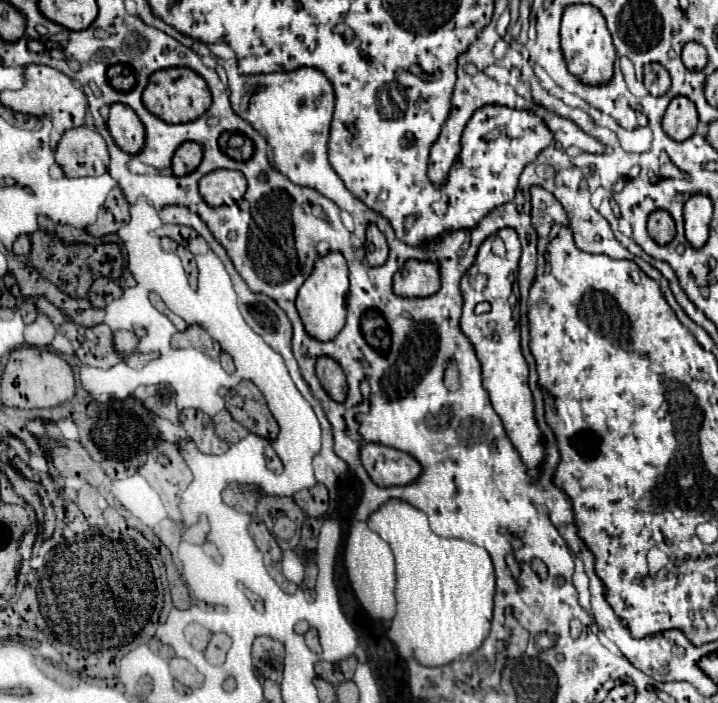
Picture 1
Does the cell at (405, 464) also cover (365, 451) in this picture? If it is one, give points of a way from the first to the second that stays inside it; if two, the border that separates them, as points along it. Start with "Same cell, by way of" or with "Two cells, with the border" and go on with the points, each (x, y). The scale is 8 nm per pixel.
Same cell, by way of (401, 455)

